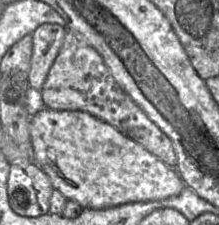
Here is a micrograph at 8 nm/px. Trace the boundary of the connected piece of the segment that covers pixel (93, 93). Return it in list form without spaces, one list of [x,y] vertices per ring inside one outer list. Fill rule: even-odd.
[[[66,28],[63,44],[40,92],[47,108],[89,113],[140,144],[167,166],[176,168],[177,155],[171,140],[122,89],[100,54],[77,31]]]

